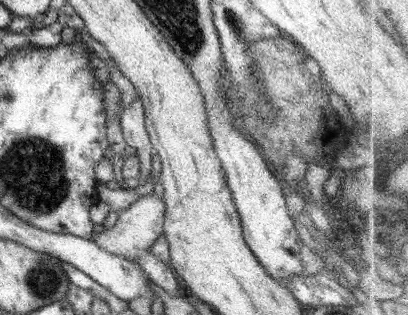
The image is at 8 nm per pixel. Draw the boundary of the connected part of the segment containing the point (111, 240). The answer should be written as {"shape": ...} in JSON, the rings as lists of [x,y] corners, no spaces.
{"shape":[[[149,194],[136,199],[130,207],[118,211],[118,221],[110,230],[99,228],[92,239],[94,244],[106,250],[112,255],[126,259],[138,259],[138,254],[144,249],[150,248],[163,235],[163,224],[165,220],[165,204],[163,197]]]}

